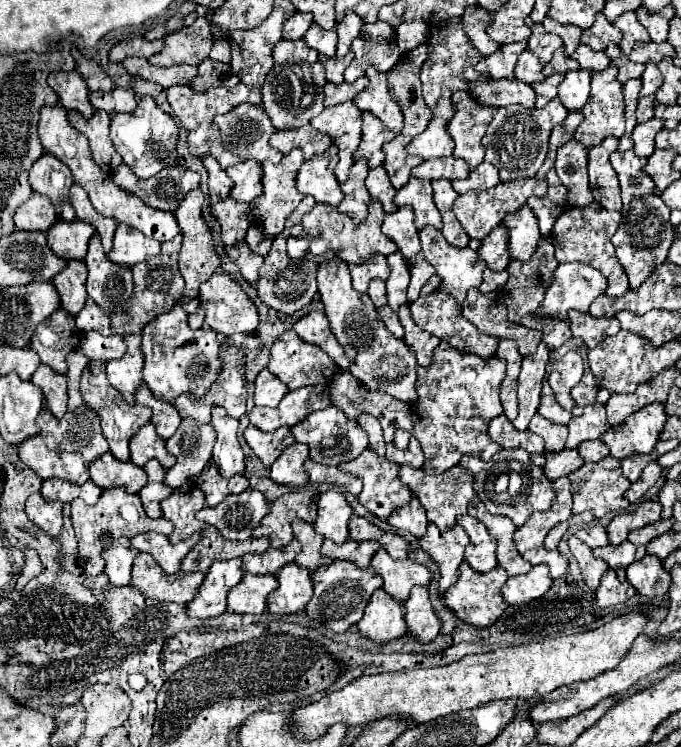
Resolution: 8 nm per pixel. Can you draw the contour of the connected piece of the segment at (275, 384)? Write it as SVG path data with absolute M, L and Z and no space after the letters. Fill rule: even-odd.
M262 369L258 373L256 383L254 383L254 403L256 405L276 407L286 393L288 393L286 385L278 377L274 377L268 369Z

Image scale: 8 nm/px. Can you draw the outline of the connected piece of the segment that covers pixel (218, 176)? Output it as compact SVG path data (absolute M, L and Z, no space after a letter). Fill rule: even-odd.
M210 155L202 157L204 161L204 167L208 171L208 187L210 187L210 203L218 203L222 199L228 197L230 189L232 189L232 181L230 177L226 175L224 169L220 169L218 161Z

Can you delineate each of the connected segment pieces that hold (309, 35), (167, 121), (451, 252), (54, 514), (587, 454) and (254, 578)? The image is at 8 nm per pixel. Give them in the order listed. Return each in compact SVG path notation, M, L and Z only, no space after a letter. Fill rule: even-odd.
M316 23L306 31L304 35L304 41L310 49L326 55L326 57L334 57L336 53L336 31L330 29L330 31L324 31L320 29Z
M152 97L140 99L138 107L132 113L116 113L110 123L110 139L120 153L122 161L136 173L140 179L150 179L158 171L176 163L176 139L178 129L174 119L164 113Z
M426 227L420 233L420 243L424 251L424 259L436 269L436 275L442 279L438 291L450 293L458 309L462 309L462 301L466 299L470 289L476 289L482 283L484 265L476 263L476 251L470 247L454 249L446 243L440 231Z
M34 493L26 501L26 515L52 539L56 541L60 539L62 535L62 503L60 501L44 501L40 493Z
M598 439L596 441L584 441L584 443L578 445L578 453L584 461L596 463L596 461L602 461L608 455L608 447Z
M244 575L240 585L228 593L228 611L240 615L260 615L266 609L266 595L278 587L274 575Z

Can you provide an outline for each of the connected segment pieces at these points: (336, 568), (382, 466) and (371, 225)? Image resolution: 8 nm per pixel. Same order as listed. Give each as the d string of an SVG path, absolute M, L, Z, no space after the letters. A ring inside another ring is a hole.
M340 559L312 571L312 583L314 583L314 595L308 601L304 613L310 619L328 625L332 633L344 633L352 625L356 625L362 619L364 607L370 601L372 593L382 587L382 579L376 577L370 567L358 569L354 563L340 561Z
M364 449L364 453L362 453L360 457L356 457L356 459L350 461L350 463L340 465L340 469L346 471L346 473L350 473L350 475L354 475L354 477L360 477L360 479L364 481L364 489L362 489L362 493L358 495L358 501L360 501L370 513L374 513L374 515L376 515L378 519L382 519L382 521L386 521L386 519L390 517L390 513L394 513L394 509L400 509L402 505L408 505L408 503L410 503L412 493L410 493L408 487L404 487L404 485L400 483L400 477L398 477L398 469L400 469L400 467L398 467L396 463L390 463L386 457L374 455L372 449Z
M372 199L370 205L368 205L368 219L366 219L364 223L360 223L360 225L354 225L354 223L350 221L350 217L338 213L336 207L318 203L310 213L306 213L306 217L302 217L302 225L304 225L304 229L314 229L312 225L328 225L326 233L322 233L322 235L326 235L326 239L330 241L330 249L332 249L342 261L346 261L346 263L358 263L358 265L360 265L360 263L366 263L366 261L370 259L370 255L374 255L374 253L390 255L390 253L396 253L396 251L398 251L396 243L390 241L390 239L388 239L386 235L382 235L382 231L380 231L384 215L386 215L386 213L384 213L382 205Z

